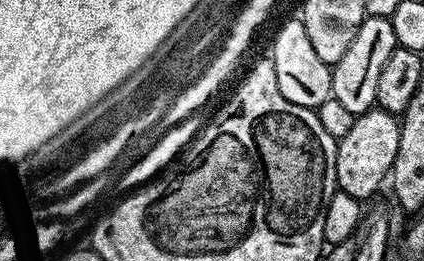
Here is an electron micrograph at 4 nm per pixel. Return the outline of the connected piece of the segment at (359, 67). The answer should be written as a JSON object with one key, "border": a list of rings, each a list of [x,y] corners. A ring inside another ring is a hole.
{"border":[[[366,16],[359,31],[355,31],[355,39],[351,39],[351,47],[347,47],[343,59],[339,59],[337,64],[332,66],[332,100],[343,103],[343,107],[347,107],[347,111],[355,115],[374,108],[377,104],[379,75],[396,48],[398,48],[398,43],[395,39],[392,20],[387,17]]]}

